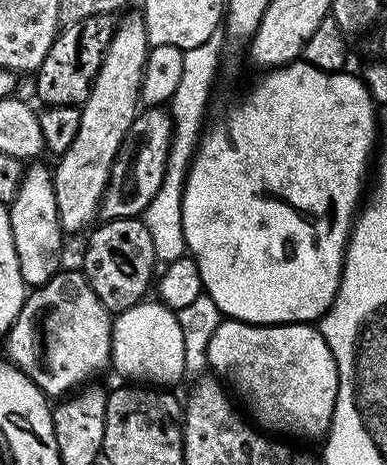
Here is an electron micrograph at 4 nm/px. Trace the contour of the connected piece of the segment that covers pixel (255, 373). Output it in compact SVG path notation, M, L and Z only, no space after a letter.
M222 319L207 345L206 359L208 368L226 386L234 385L241 392L242 399L253 408L258 421L256 424L262 430L273 435L294 433L297 437L318 437L318 439L328 434L339 391L339 375L335 355L331 355L331 347L327 347L320 328L309 323L248 325L246 321Z

